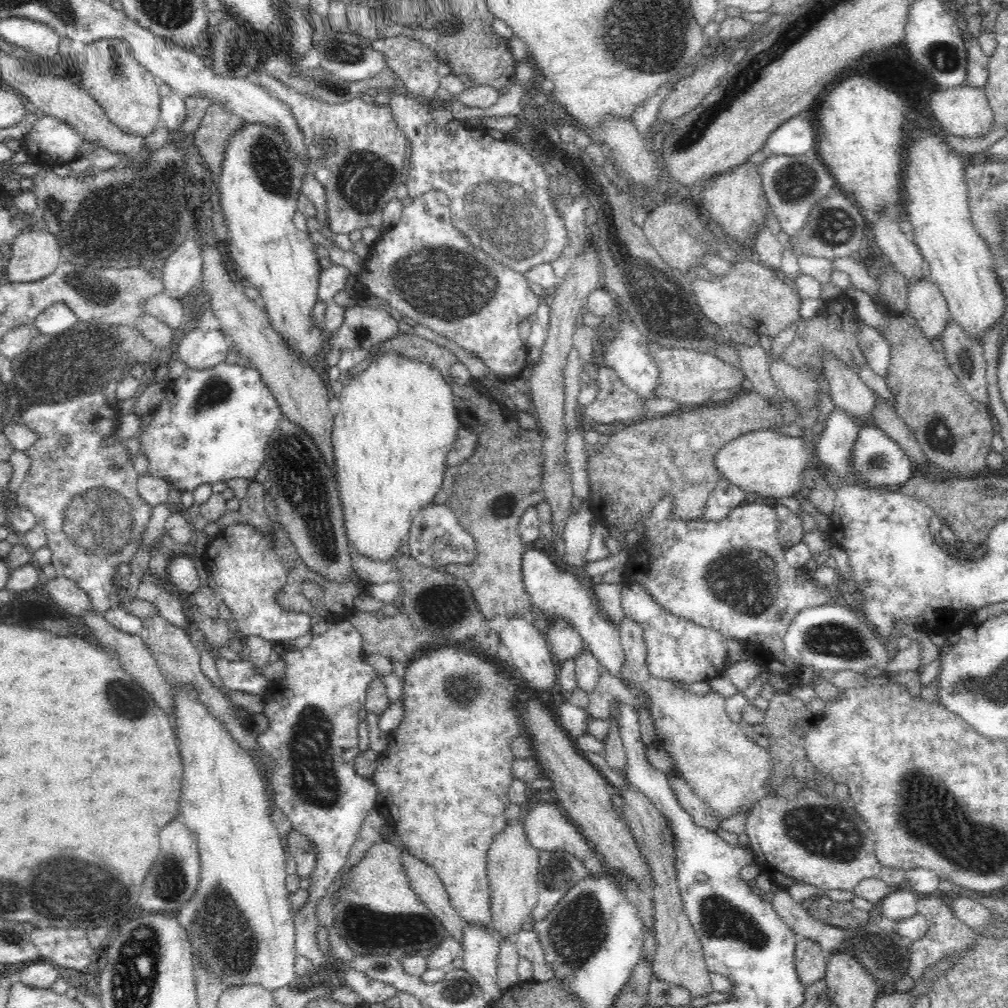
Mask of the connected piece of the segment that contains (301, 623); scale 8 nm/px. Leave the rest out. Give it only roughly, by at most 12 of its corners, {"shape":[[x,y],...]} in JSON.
{"shape":[[253,525],[222,529],[203,564],[238,635],[311,632],[276,592],[288,569]]}

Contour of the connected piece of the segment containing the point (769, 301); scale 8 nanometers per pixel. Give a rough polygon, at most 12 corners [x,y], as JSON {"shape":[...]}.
{"shape":[[732,264],[691,280],[706,318],[774,338],[802,298],[778,271]]}

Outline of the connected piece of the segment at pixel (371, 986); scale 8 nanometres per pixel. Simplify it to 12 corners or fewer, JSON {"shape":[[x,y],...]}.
{"shape":[[344,970],[344,985],[363,1005],[384,1003],[399,994],[394,986]]}

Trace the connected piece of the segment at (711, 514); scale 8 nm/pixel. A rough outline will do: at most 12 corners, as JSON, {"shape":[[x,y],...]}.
{"shape":[[722,478],[699,520],[723,520],[734,508],[760,500]]}

